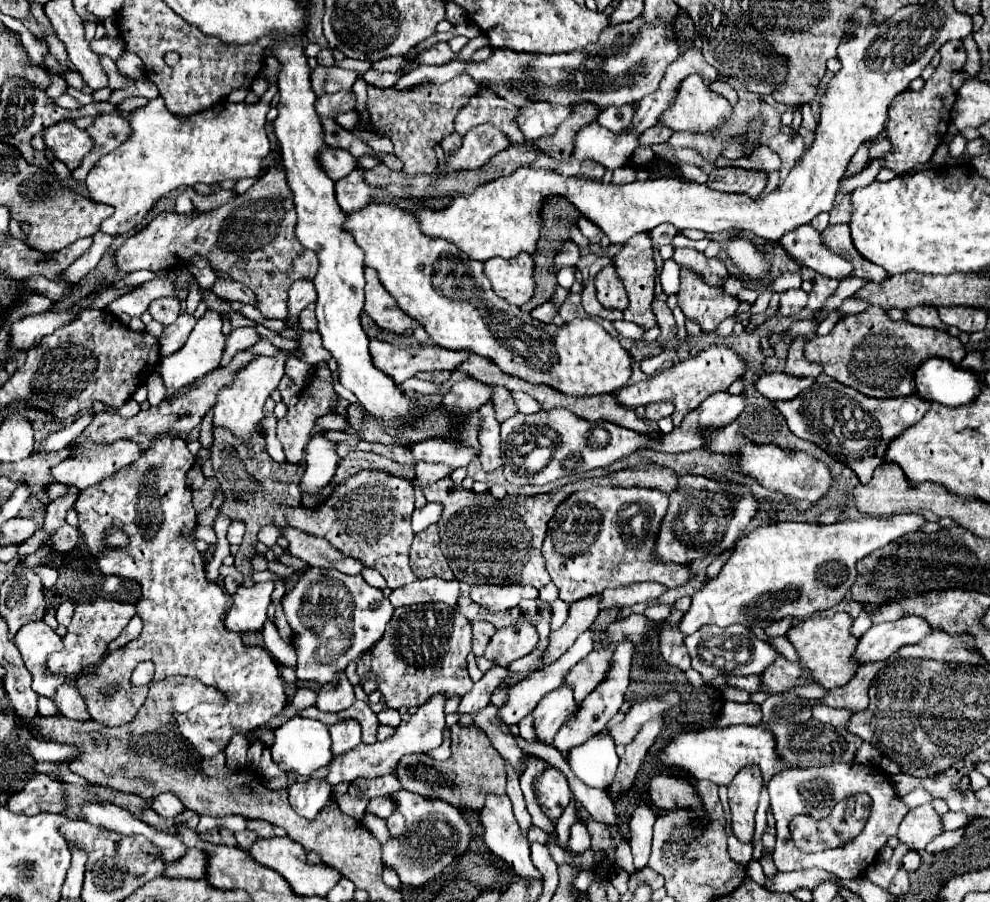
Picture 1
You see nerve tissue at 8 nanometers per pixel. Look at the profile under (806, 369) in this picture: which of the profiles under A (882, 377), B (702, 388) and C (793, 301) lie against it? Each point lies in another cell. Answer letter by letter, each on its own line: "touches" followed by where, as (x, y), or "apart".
A: touches (809, 359)
B: apart
C: apart

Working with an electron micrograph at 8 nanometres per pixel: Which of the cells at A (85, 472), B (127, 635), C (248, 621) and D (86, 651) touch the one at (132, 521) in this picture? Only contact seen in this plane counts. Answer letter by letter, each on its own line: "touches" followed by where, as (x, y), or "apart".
A: touches (112, 472)
B: touches (133, 639)
C: touches (224, 619)
D: touches (94, 666)

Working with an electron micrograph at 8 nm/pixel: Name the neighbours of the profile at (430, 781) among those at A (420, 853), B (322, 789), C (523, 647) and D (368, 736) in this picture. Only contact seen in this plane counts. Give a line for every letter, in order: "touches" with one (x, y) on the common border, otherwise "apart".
A: touches (433, 797)
B: apart
C: apart
D: apart

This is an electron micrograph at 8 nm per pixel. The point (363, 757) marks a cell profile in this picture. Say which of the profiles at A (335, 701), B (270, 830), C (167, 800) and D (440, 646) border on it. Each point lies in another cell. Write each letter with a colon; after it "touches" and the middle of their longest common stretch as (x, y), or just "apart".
A: apart
B: apart
C: apart
D: touches (432, 699)

